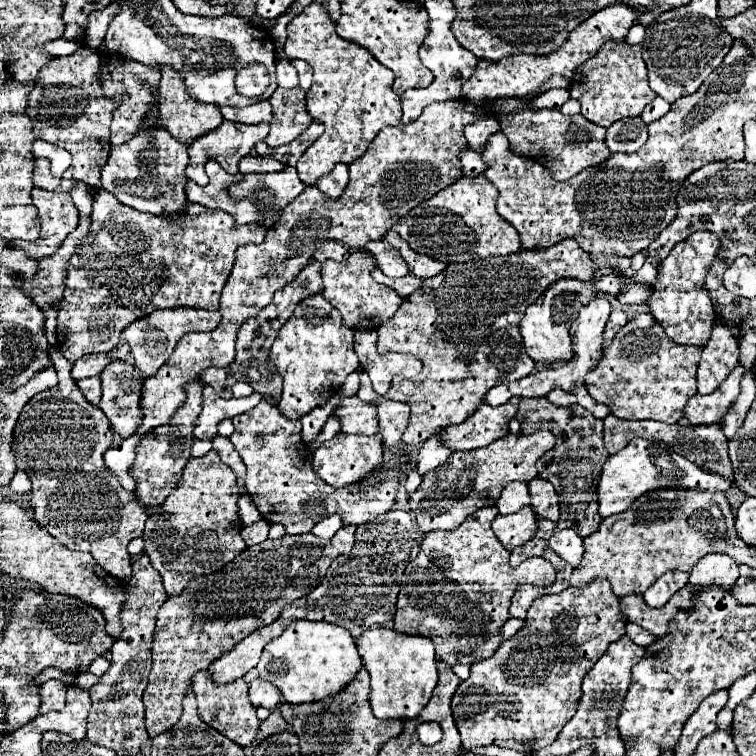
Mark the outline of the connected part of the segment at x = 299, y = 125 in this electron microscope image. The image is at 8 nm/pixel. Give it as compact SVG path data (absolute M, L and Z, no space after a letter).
M277 87L269 101L273 105L275 119L271 123L271 131L265 137L265 141L271 147L279 147L293 141L313 121L313 117L307 113L305 91L301 87L293 87L293 89Z

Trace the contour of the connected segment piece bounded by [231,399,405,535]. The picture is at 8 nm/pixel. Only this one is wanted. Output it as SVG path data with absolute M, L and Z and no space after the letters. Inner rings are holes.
M263 399L257 407L235 415L231 421L235 425L231 443L247 465L247 493L263 517L269 523L285 525L289 535L309 533L315 523L331 513L341 515L343 525L363 525L377 515L391 511L395 505L397 489L405 477L403 467L381 465L365 479L335 489L313 471L307 447L301 441L301 423L281 415L275 405ZM257 437L261 437L261 441L257 441Z

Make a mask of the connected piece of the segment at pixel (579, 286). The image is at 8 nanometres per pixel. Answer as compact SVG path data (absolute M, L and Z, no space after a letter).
M645 261L645 265L631 277L625 275L617 275L617 273L609 273L599 281L593 283L583 283L579 279L569 279L563 277L555 283L551 283L551 287L533 303L527 307L521 323L519 323L519 331L523 337L523 345L527 349L527 355L533 361L557 361L557 359L571 359L573 357L573 347L571 347L571 339L569 339L569 327L575 321L575 315L579 313L579 307L589 303L597 293L609 293L609 295L619 295L623 285L627 283L647 283L653 285L657 283L657 269Z

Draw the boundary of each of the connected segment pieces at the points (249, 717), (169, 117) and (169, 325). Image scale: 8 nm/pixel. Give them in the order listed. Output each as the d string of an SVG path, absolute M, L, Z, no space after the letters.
M199 671L193 677L193 693L195 693L195 699L199 703L199 717L207 725L215 727L219 733L223 733L225 737L229 737L231 741L235 741L241 747L245 747L253 741L261 721L257 719L255 707L251 705L249 697L247 697L247 683L243 679L237 679L237 681L227 683L227 685L215 685L205 675L205 671Z
M169 65L161 67L161 83L159 83L159 119L161 125L183 145L187 145L191 139L197 139L199 135L205 135L207 131L213 131L215 127L221 125L223 115L219 111L219 105L213 103L199 103L187 93L185 79L181 77L179 71L175 71Z
M175 307L175 309L157 309L141 319L137 323L131 323L129 327L123 329L123 339L131 349L131 355L135 359L135 365L145 373L145 375L155 375L159 367L171 357L175 345L185 333L191 331L211 331L217 327L221 319L219 311L209 311L209 309L195 309L195 307Z

